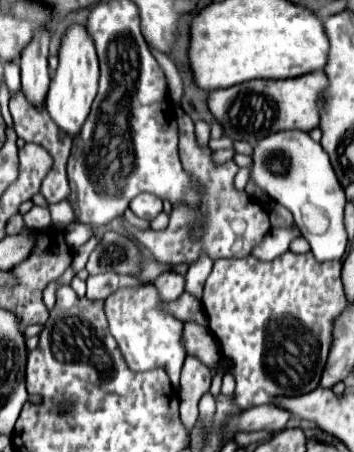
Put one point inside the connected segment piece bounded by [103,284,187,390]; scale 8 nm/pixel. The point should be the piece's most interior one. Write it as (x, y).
(149, 337)

